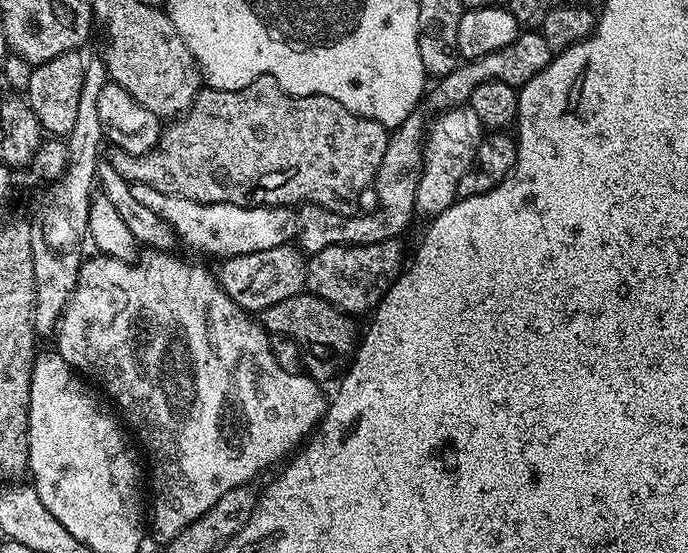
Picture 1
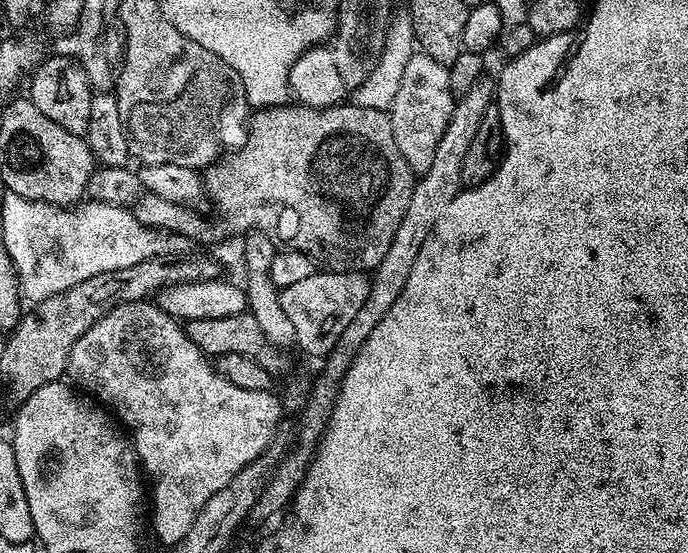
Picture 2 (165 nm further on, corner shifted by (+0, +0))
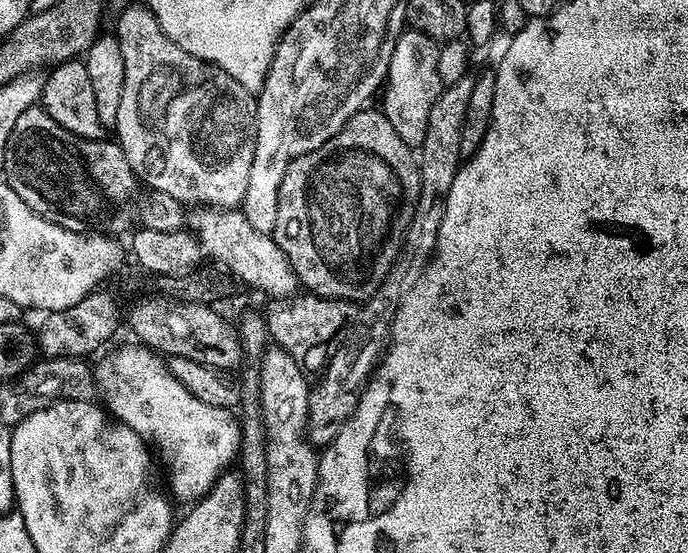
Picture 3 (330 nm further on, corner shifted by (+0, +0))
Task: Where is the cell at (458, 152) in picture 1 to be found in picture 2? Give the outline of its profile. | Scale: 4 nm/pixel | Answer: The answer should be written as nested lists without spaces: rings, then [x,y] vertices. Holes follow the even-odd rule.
[[[417,51],[413,54],[410,62],[406,62],[402,82],[398,85],[398,94],[394,94],[390,109],[394,142],[398,142],[398,150],[402,150],[413,173],[430,170],[430,162],[434,162],[434,150],[438,150],[438,142],[442,142],[446,122],[450,122],[450,114],[456,102],[457,97],[450,90],[447,67],[434,62],[434,58],[424,52]]]

